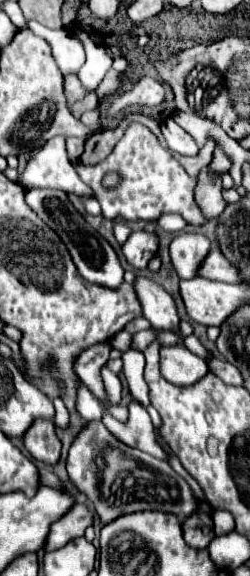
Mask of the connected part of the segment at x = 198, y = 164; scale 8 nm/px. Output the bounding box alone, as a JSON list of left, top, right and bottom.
[186,139,213,178]

